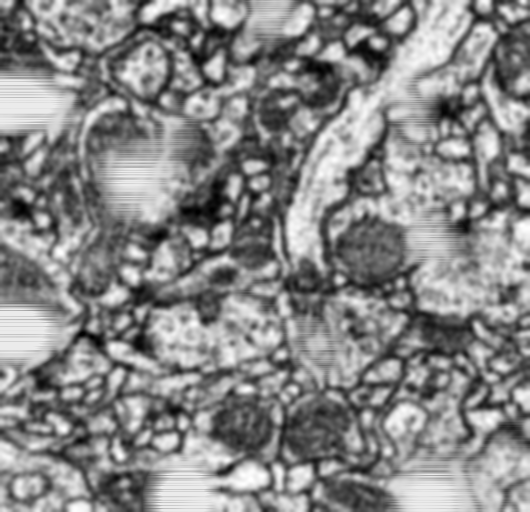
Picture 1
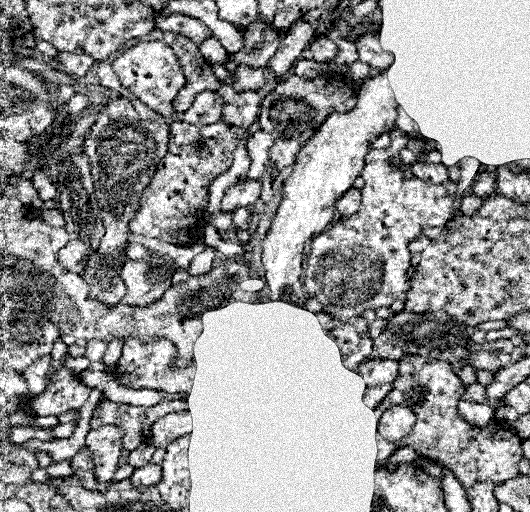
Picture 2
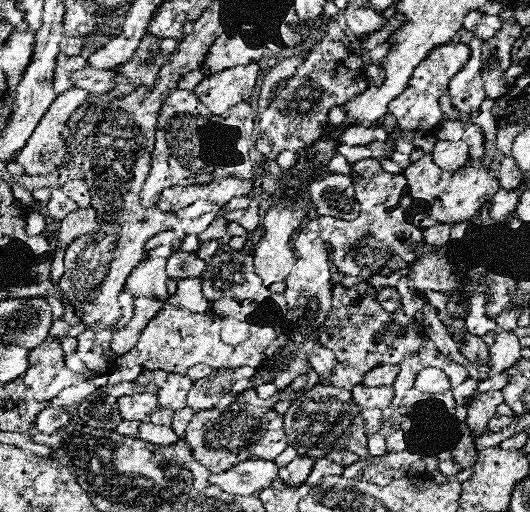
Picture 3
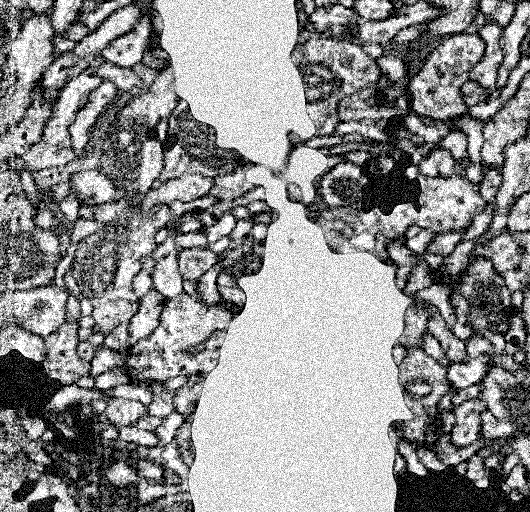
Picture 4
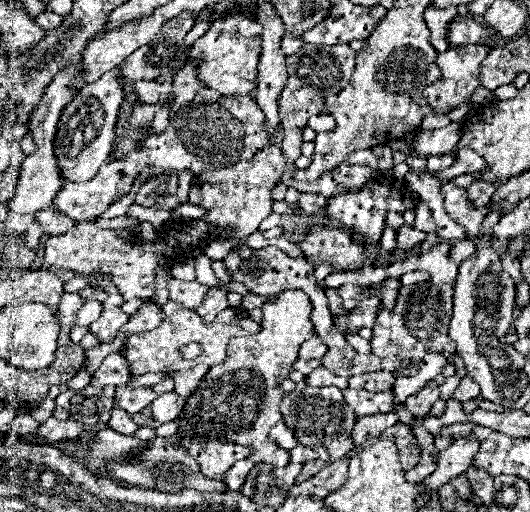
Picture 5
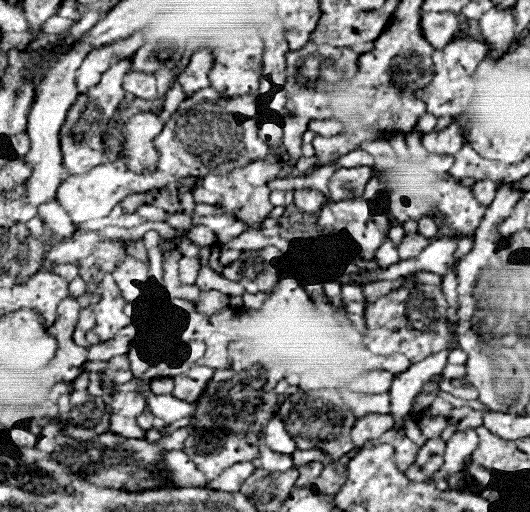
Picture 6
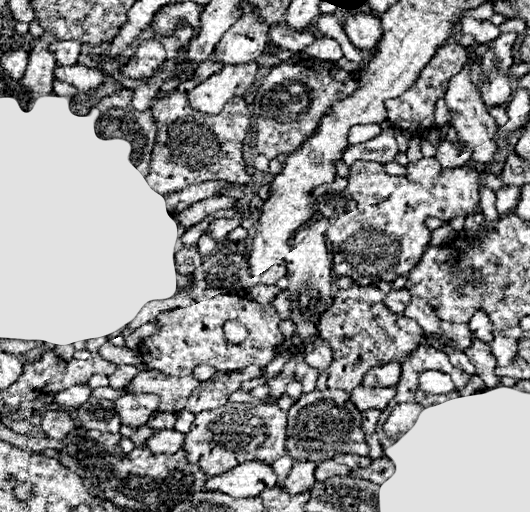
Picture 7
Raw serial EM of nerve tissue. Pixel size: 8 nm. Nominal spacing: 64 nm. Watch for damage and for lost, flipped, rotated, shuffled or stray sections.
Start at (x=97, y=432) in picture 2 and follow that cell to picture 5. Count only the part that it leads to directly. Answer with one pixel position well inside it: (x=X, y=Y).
(x=135, y=400)

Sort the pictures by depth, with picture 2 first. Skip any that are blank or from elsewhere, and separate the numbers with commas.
2, 1, 7, 3, 4, 6, 5

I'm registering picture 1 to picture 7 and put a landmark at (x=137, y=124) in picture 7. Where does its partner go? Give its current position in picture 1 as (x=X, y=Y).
(x=138, y=128)

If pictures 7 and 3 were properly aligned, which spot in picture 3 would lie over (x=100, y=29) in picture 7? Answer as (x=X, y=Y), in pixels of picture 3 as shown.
(x=102, y=28)

